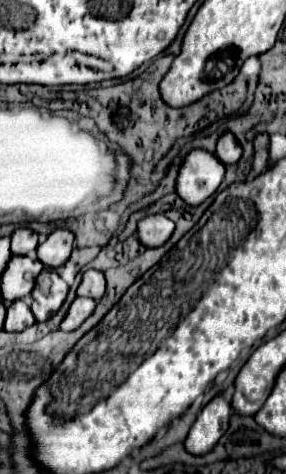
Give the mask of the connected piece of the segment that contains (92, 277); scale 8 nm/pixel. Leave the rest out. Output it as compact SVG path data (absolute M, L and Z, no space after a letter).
M88 269L82 275L82 283L78 287L78 297L92 297L94 301L98 301L98 299L102 299L104 291L106 291L104 273L98 269Z

